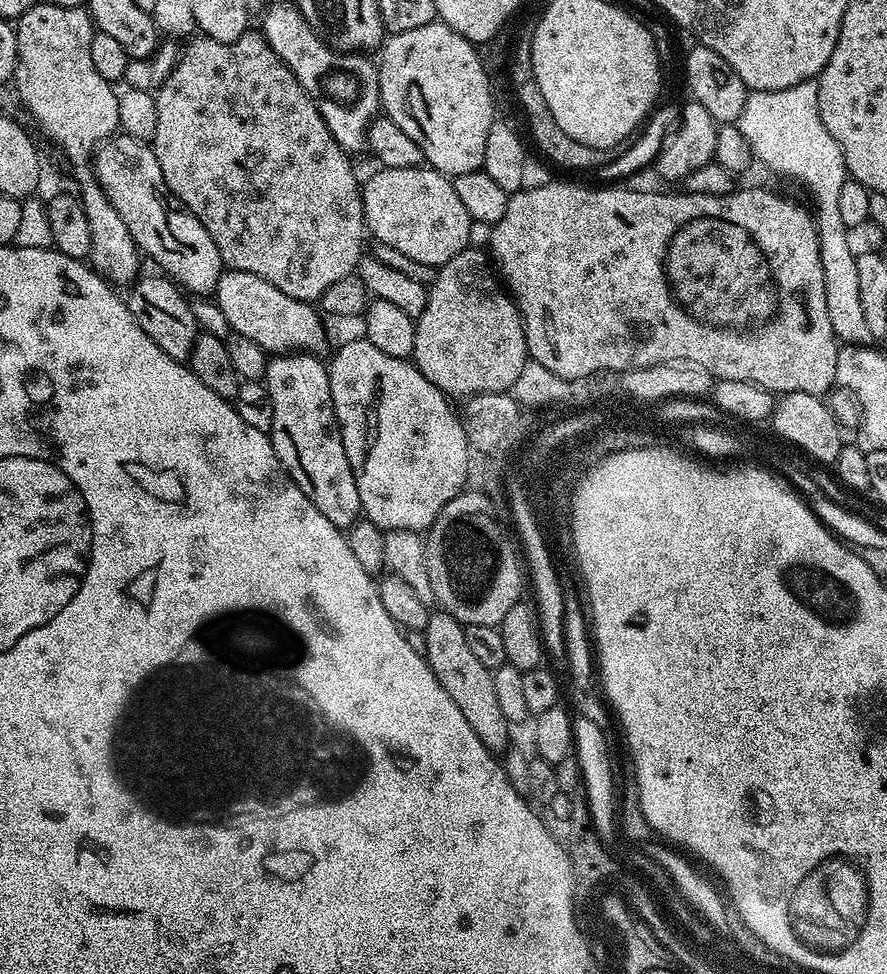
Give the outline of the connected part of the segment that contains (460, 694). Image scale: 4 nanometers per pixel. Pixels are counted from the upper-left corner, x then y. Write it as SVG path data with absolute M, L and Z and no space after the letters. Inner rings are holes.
M436 610L431 613L423 632L426 638L424 659L427 660L434 678L438 678L442 690L446 690L450 698L454 698L454 706L462 710L462 718L470 722L470 730L478 734L482 746L489 748L493 754L503 753L509 747L507 744L510 725L502 714L502 709L498 707L493 669L482 666L480 659L474 655L474 650L470 650L465 625L455 620L449 612Z

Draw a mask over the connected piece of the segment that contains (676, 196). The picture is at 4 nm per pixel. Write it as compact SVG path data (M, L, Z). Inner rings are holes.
M540 184L537 188L525 186L518 192L513 192L508 197L506 214L498 223L492 225L492 238L490 241L490 256L506 285L507 291L516 301L516 308L524 320L524 333L526 334L526 346L531 359L546 366L554 374L564 379L584 379L587 376L603 373L603 368L613 368L616 374L633 368L645 368L651 364L661 364L671 360L685 360L686 362L698 362L698 366L706 366L706 370L716 380L737 380L738 382L750 382L757 384L773 394L787 394L801 392L802 394L814 394L823 397L832 392L836 384L836 367L838 366L838 350L840 344L834 334L834 326L830 326L830 310L826 310L826 282L822 270L822 258L820 257L820 239L816 233L818 227L813 213L808 212L800 204L795 204L790 197L780 197L778 193L771 192L768 188L744 188L727 192L725 196L711 196L710 194L694 194L677 190L677 192L639 192L636 188L616 188L620 186L604 186L608 188L583 188L580 184Z

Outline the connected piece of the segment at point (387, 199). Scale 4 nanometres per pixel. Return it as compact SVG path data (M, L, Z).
M431 166L419 168L385 168L381 167L362 184L362 195L364 197L364 222L369 233L377 237L379 243L386 246L394 246L406 258L414 258L414 262L426 262L426 266L439 269L440 265L450 262L454 254L458 254L463 248L469 247L470 226L472 216L462 206L458 199L451 179L443 172L437 172Z

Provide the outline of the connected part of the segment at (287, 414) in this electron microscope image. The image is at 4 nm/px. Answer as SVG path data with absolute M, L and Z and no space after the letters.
M290 352L276 354L269 359L268 369L263 383L268 386L270 402L274 406L274 422L272 423L271 437L274 450L282 462L282 466L290 474L290 478L338 526L346 530L355 520L361 519L362 509L358 498L356 473L346 458L346 446L342 442L340 425L336 423L336 411L330 394L330 378L325 361L320 361L319 355L310 352Z

